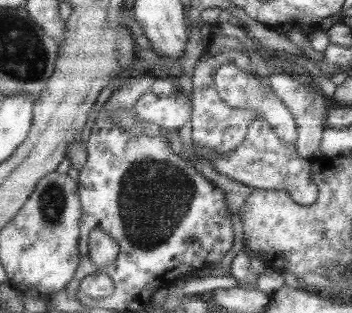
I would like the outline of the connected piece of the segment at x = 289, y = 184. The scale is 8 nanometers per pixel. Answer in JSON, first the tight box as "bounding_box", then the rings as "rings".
{"bounding_box":[194,117,318,205],"rings":[[[257,117],[249,124],[249,131],[241,145],[229,152],[227,157],[205,146],[194,146],[195,155],[203,157],[207,163],[211,161],[213,169],[221,175],[233,179],[254,189],[279,190],[289,195],[299,205],[311,205],[318,193],[313,177],[311,177],[310,160],[301,158],[295,144],[283,144],[281,138],[271,129],[271,124],[264,117]]]}

